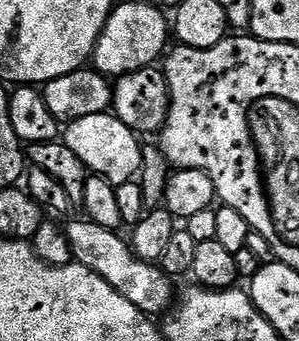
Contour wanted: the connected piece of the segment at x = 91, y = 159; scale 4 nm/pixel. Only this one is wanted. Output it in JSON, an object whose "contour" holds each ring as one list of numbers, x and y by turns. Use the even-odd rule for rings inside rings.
{"contour":[[112,112,83,116,68,123,63,130,63,141,71,152,75,152,75,156,79,156,90,175,107,180,114,188,138,177,143,153,142,139]]}

